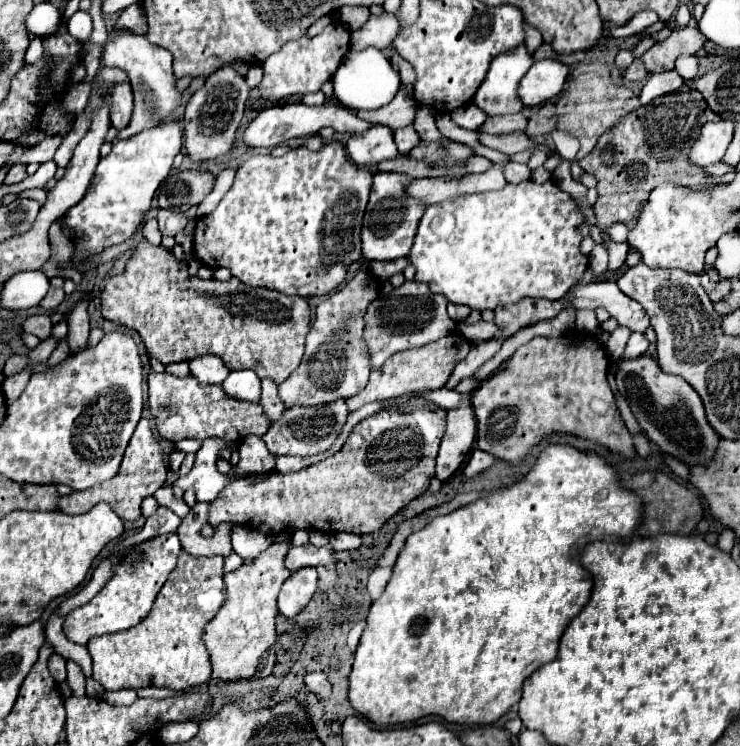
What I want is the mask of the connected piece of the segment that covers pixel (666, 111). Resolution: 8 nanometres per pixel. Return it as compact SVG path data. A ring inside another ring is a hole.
M674 91L658 101L652 101L650 105L638 107L634 113L622 117L612 129L608 129L596 143L596 147L580 159L580 167L588 173L592 173L598 179L598 203L594 205L594 213L598 217L598 227L606 229L616 221L624 221L628 227L636 225L636 217L640 211L640 205L648 201L648 195L652 189L656 189L662 183L676 183L682 187L698 187L712 181L712 177L706 177L702 167L696 167L688 161L688 153L692 143L698 139L700 129L708 121L718 121L720 117L708 107L704 97L698 91Z

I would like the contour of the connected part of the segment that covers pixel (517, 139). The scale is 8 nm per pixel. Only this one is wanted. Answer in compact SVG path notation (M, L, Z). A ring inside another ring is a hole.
M478 133L478 141L490 149L498 149L506 155L514 155L526 147L532 147L536 149L538 145L532 143L532 139L528 137L522 137L522 135L508 135L508 137L496 137L496 135L484 135L484 133Z

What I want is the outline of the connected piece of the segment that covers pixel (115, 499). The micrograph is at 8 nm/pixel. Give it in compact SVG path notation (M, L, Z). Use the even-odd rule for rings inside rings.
M140 419L120 465L120 471L106 483L94 485L90 489L84 491L76 491L72 495L66 495L60 499L60 511L70 513L70 515L78 515L78 513L86 513L90 511L94 505L98 503L108 503L112 507L112 511L124 519L124 521L136 521L142 513L140 513L140 503L144 497L154 495L166 481L168 475L168 467L166 467L166 455L158 443L158 439L154 437L150 419Z

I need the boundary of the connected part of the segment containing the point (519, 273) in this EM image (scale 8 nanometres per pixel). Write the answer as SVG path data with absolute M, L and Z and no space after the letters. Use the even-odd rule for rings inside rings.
M532 179L518 185L508 183L500 191L466 195L430 205L420 221L408 259L416 267L416 281L428 283L430 291L446 295L450 303L468 305L470 309L494 311L498 305L512 305L526 297L558 301L588 269L588 257L580 253L584 235L578 227L582 223L584 217L576 203L556 183L536 183Z

